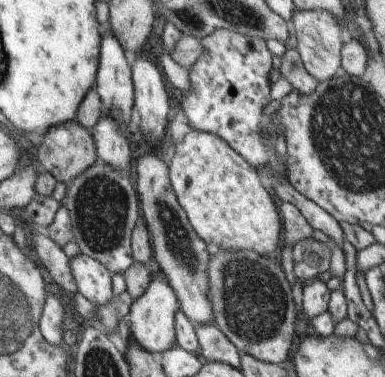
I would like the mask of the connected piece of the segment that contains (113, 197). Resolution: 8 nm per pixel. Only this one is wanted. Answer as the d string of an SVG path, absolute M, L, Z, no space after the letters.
M97 161L67 183L64 200L80 253L101 263L112 275L122 275L134 262L130 255L130 234L139 215L138 197L127 174Z

